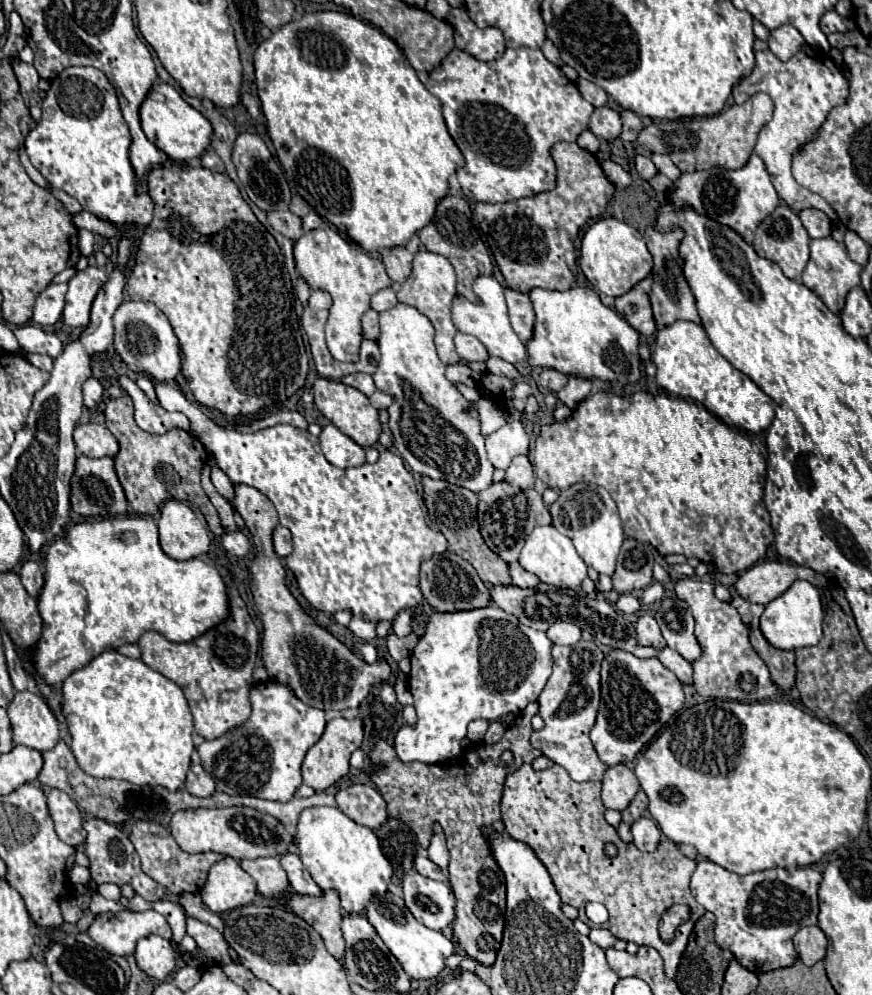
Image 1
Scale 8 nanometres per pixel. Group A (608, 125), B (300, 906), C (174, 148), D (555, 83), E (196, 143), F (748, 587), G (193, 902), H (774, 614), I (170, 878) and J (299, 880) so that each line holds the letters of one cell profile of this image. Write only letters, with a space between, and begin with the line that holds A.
A
B
C E
D
F
G
H
I
J

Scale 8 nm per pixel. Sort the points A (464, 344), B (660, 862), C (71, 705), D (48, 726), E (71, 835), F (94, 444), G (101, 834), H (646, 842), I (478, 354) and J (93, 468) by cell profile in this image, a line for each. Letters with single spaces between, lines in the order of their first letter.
A I
B
C
D
E
F
G
H
J

